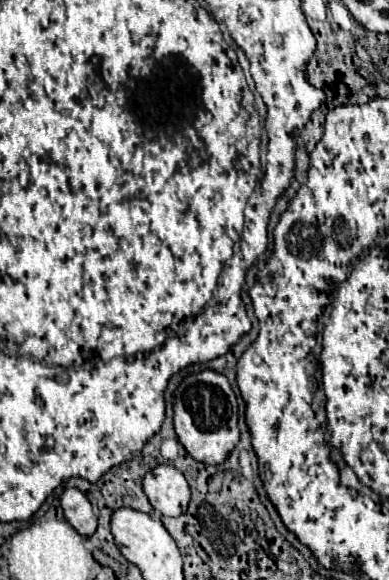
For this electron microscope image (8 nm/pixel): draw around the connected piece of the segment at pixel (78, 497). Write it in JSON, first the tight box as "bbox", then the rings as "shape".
{"bbox":[61,489,97,537],"shape":[[[65,489],[61,495],[61,507],[65,511],[65,519],[71,523],[75,531],[83,537],[91,537],[97,527],[97,517],[91,509],[89,499],[77,489]]]}

